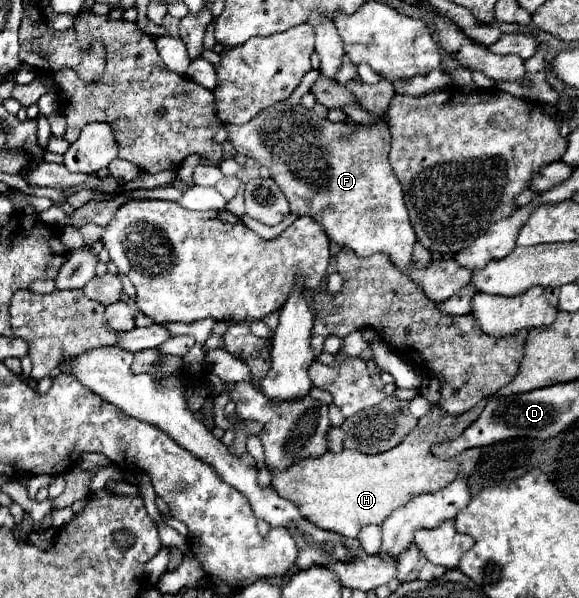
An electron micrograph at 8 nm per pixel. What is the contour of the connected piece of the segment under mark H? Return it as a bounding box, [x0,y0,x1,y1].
[265,400,485,538]

